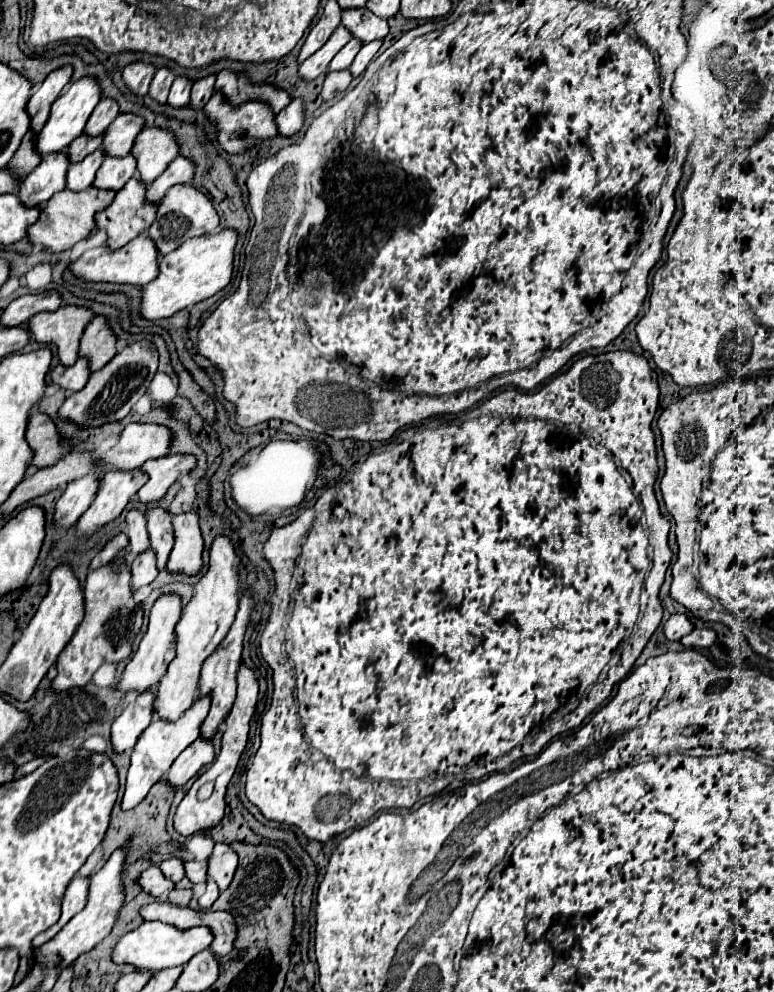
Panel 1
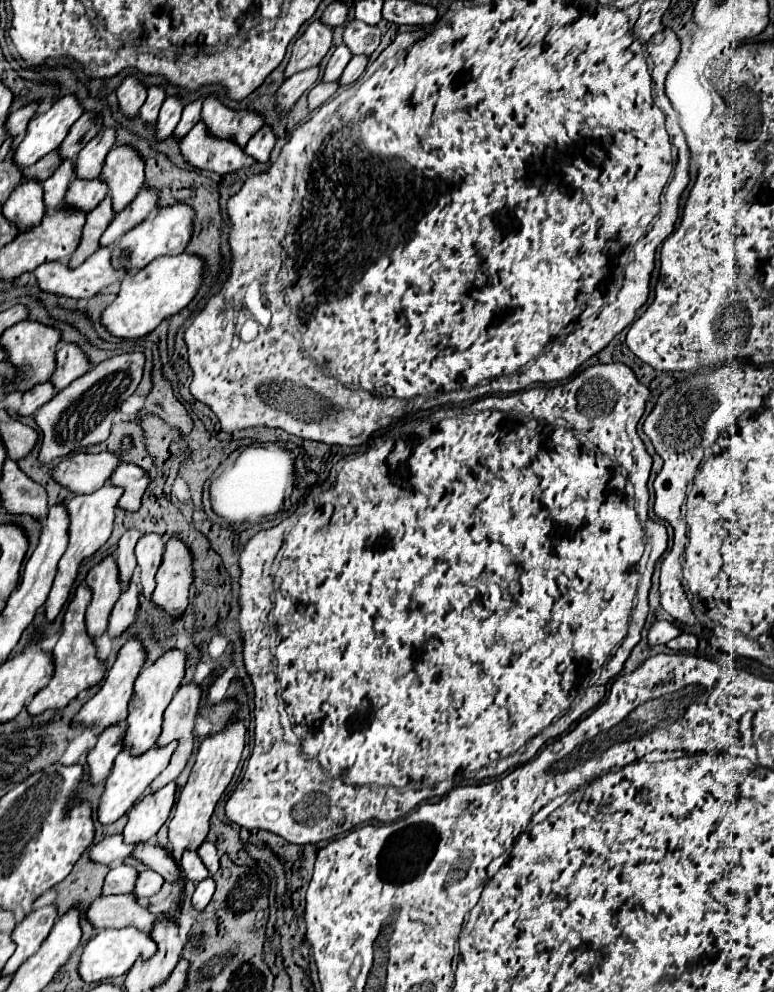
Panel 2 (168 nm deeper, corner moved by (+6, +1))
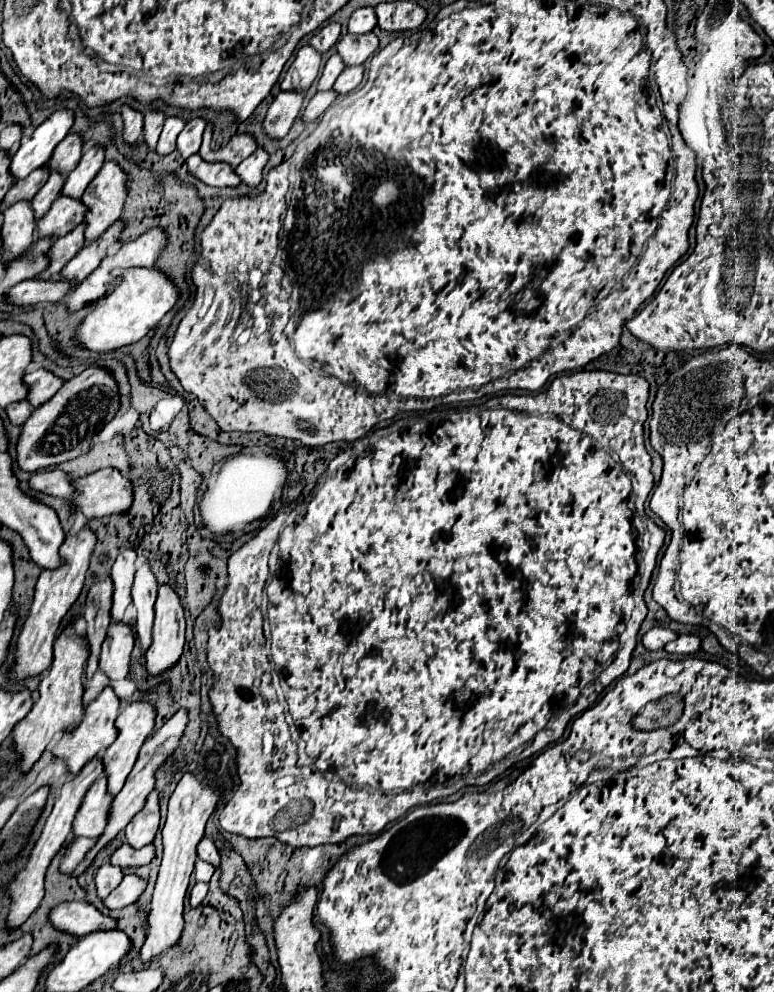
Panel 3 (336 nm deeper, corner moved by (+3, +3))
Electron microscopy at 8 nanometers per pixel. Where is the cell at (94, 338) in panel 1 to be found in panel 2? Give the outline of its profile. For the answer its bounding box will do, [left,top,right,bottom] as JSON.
[52,341,92,389]

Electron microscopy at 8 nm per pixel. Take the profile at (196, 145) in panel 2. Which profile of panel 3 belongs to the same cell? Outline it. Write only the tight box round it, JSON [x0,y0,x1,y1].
[187,155,241,187]

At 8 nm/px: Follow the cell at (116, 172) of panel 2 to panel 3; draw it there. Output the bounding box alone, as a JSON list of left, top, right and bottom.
[81,161,125,245]

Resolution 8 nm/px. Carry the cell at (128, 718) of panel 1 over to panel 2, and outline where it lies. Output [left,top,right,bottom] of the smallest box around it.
[88,723,126,783]

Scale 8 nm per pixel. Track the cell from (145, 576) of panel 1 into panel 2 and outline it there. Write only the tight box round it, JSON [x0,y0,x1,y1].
[108,581,138,637]

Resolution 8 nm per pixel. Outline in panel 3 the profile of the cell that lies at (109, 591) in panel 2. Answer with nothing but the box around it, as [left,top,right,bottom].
[85,577,113,677]

